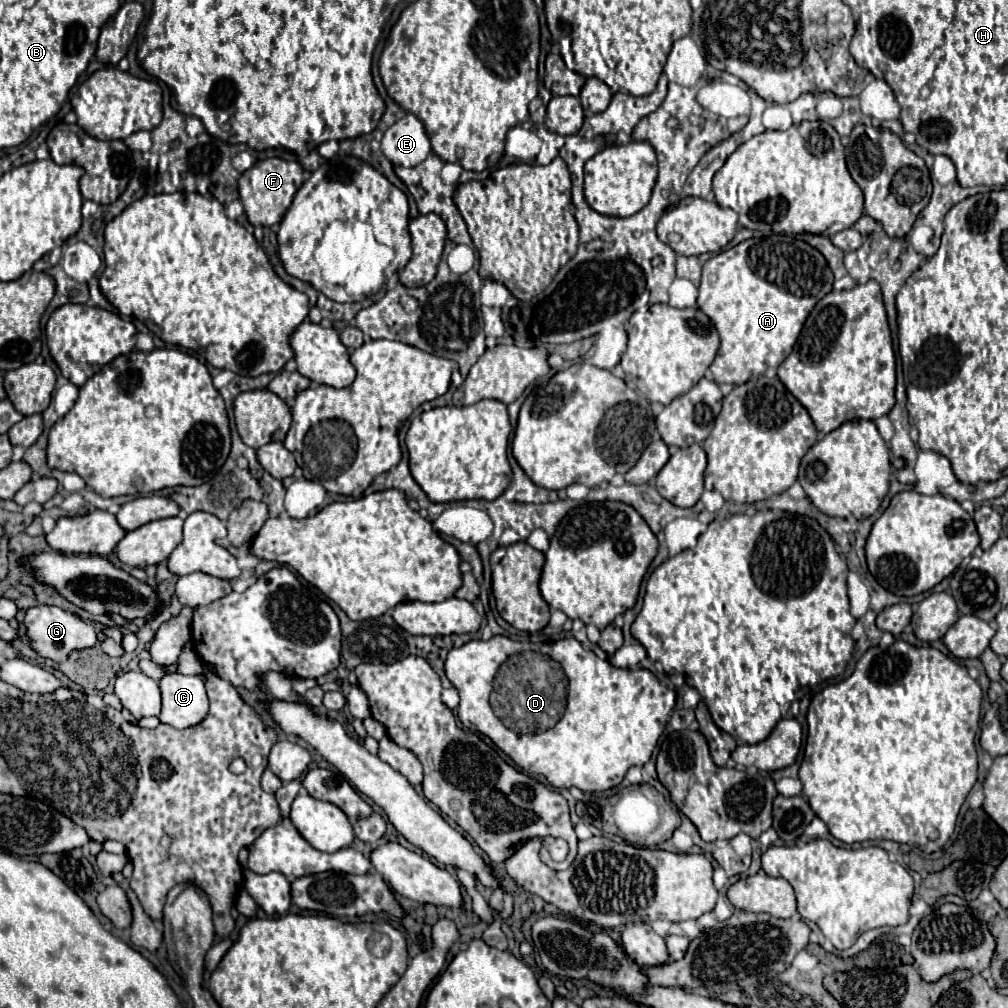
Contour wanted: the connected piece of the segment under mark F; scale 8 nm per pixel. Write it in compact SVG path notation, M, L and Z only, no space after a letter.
M267 158L263 162L257 162L247 172L243 172L239 178L239 198L245 206L249 222L253 226L279 224L301 184L303 184L303 166L299 162L289 162L281 158Z

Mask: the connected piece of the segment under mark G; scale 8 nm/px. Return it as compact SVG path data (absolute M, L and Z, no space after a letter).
M39 604L27 610L25 620L23 620L27 638L31 642L31 648L49 660L55 662L65 662L69 658L69 654L77 648L91 648L97 644L97 632L93 626L85 624L83 620L79 620L77 615L71 614L59 608L59 606L47 606L47 604Z

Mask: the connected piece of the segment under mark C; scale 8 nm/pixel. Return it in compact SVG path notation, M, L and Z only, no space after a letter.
M165 674L159 688L163 702L159 720L163 724L173 728L189 728L207 716L209 702L201 676Z

